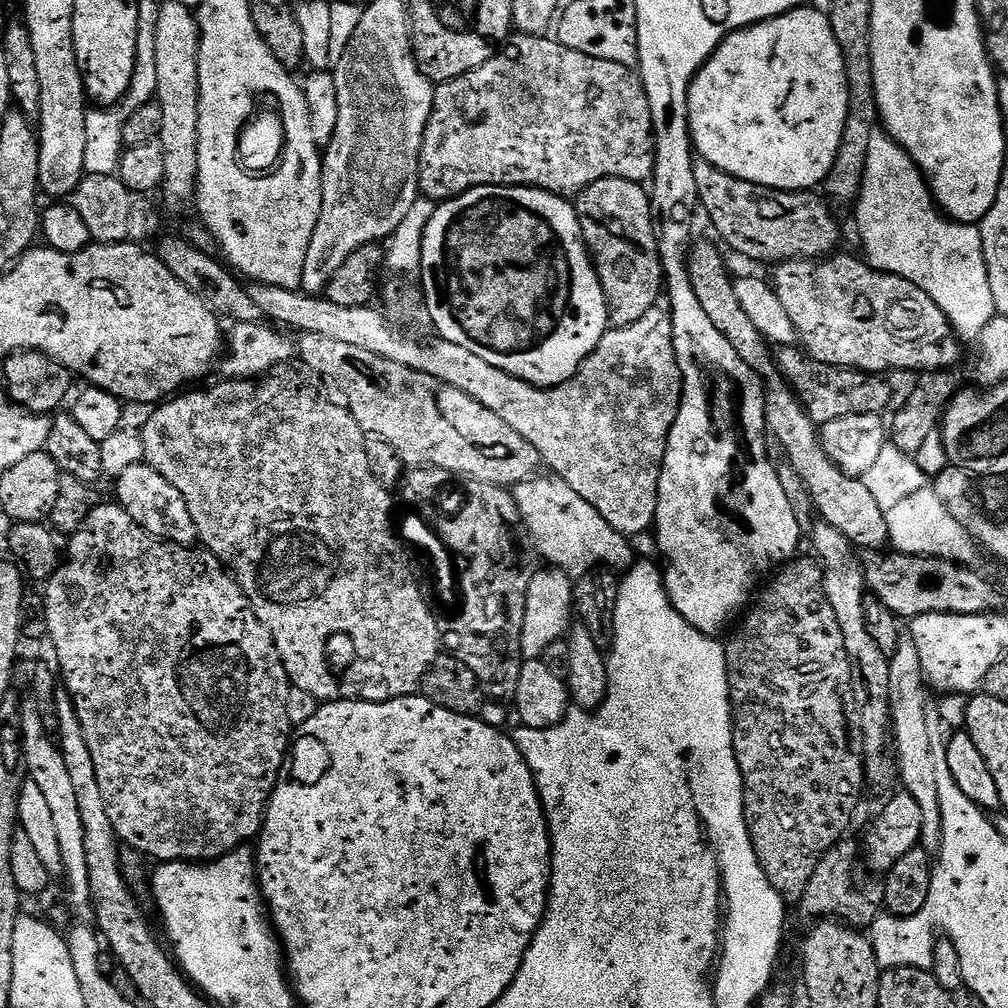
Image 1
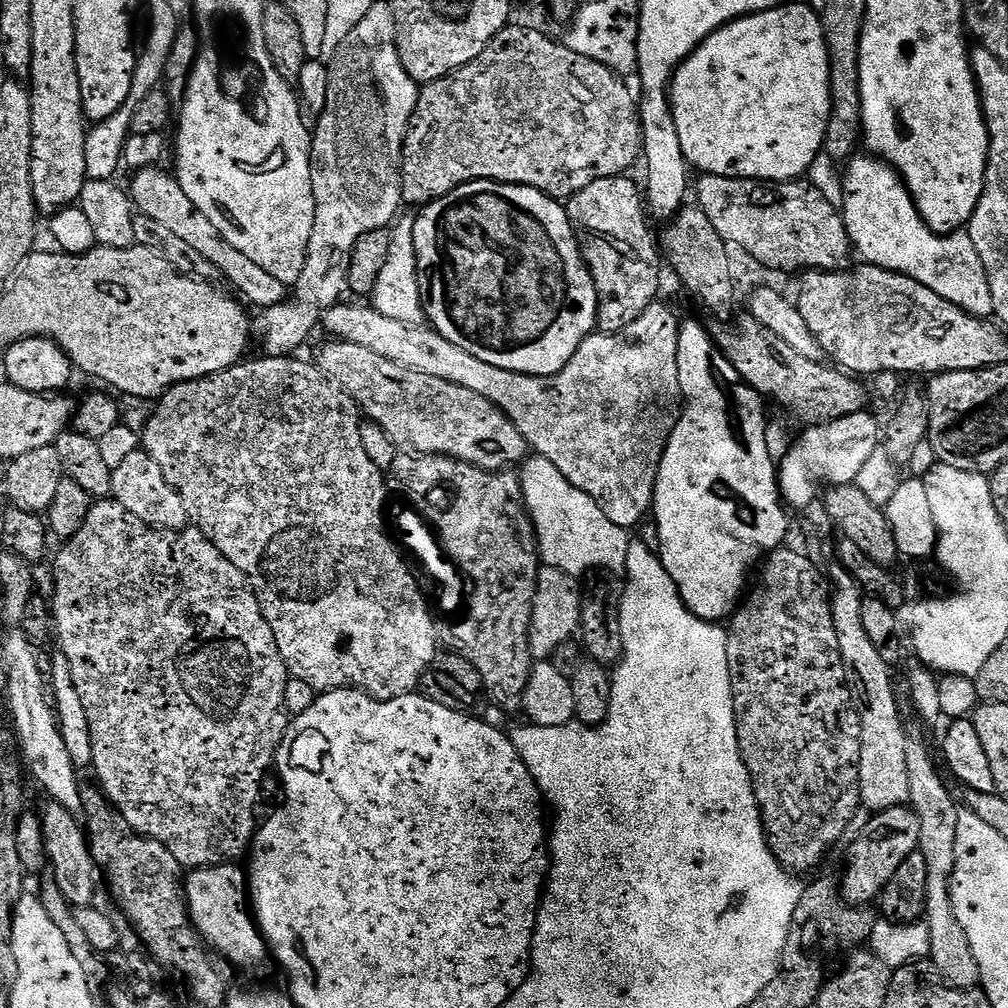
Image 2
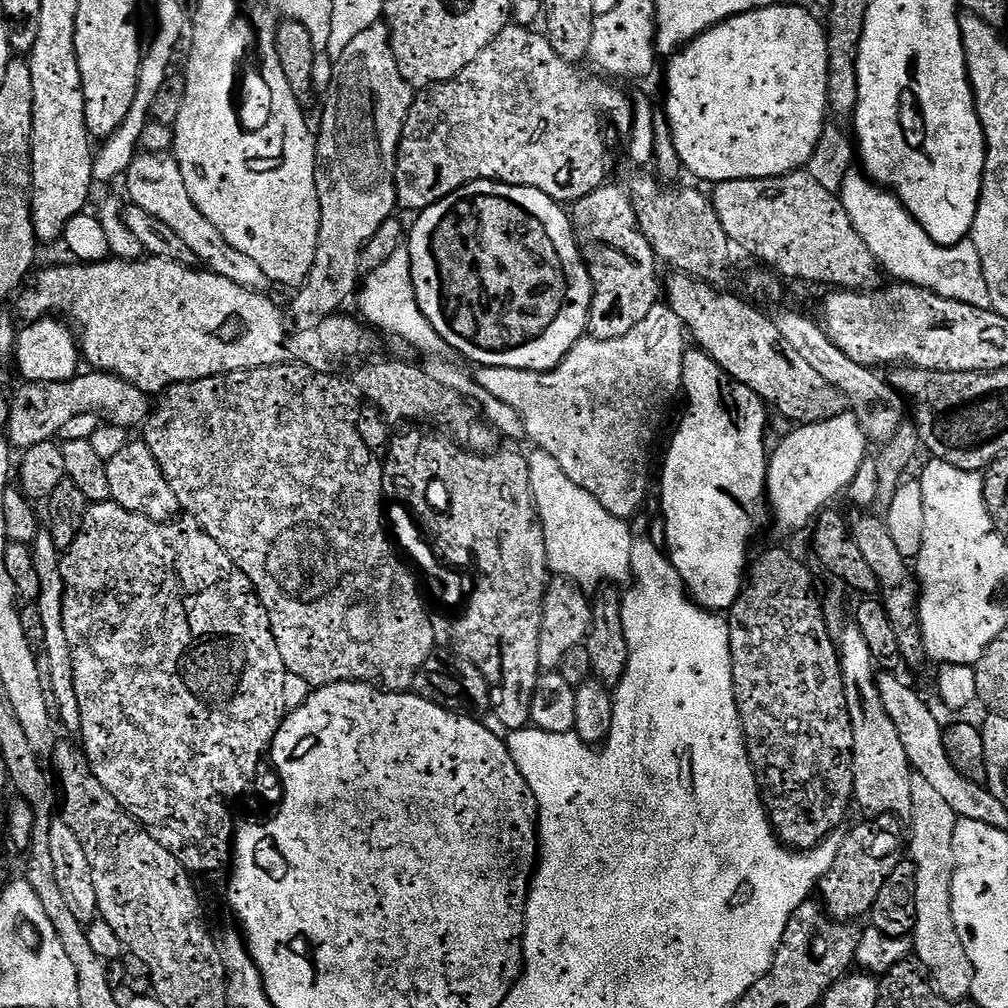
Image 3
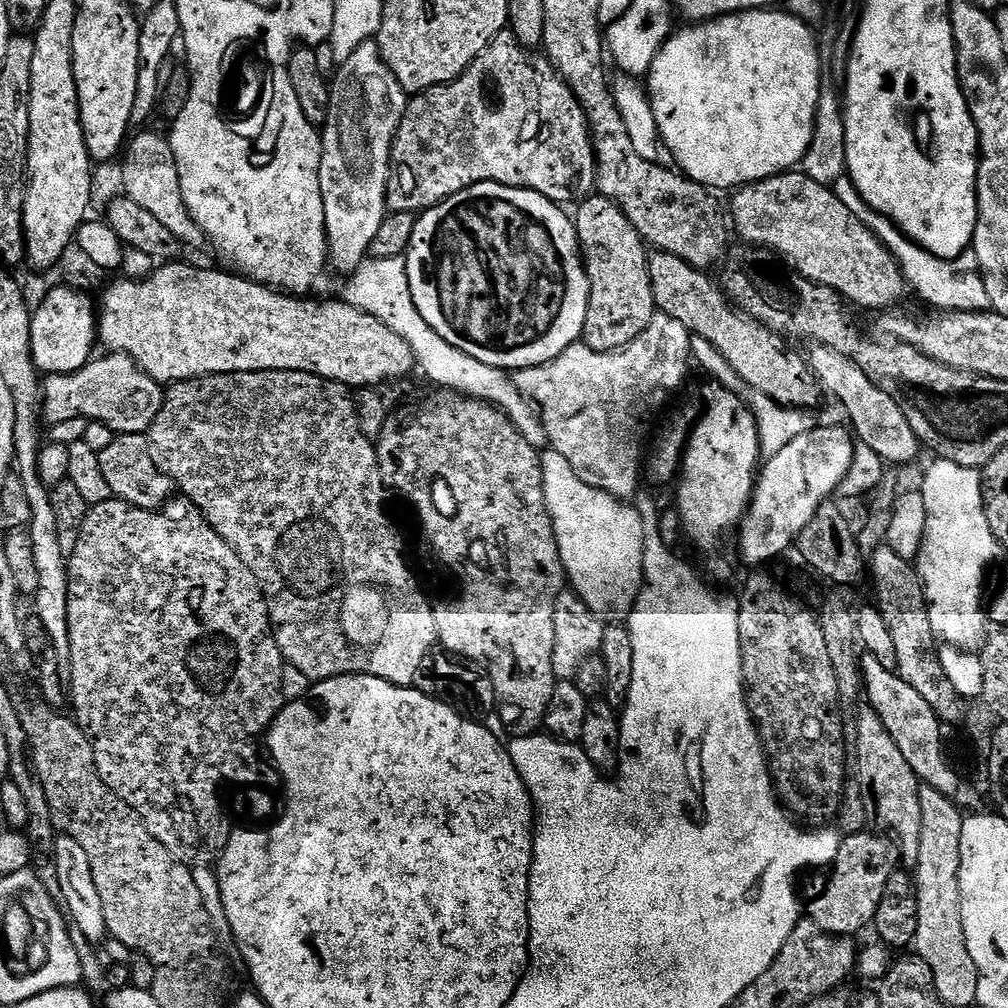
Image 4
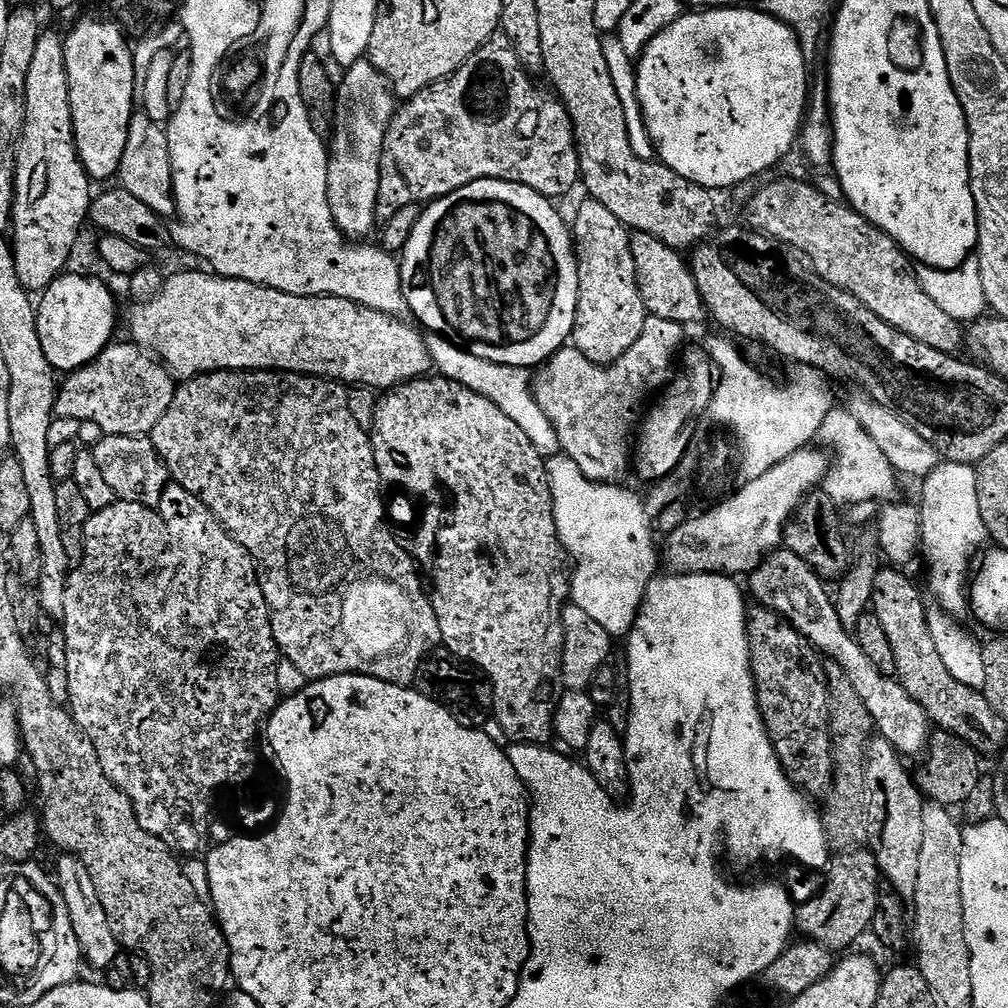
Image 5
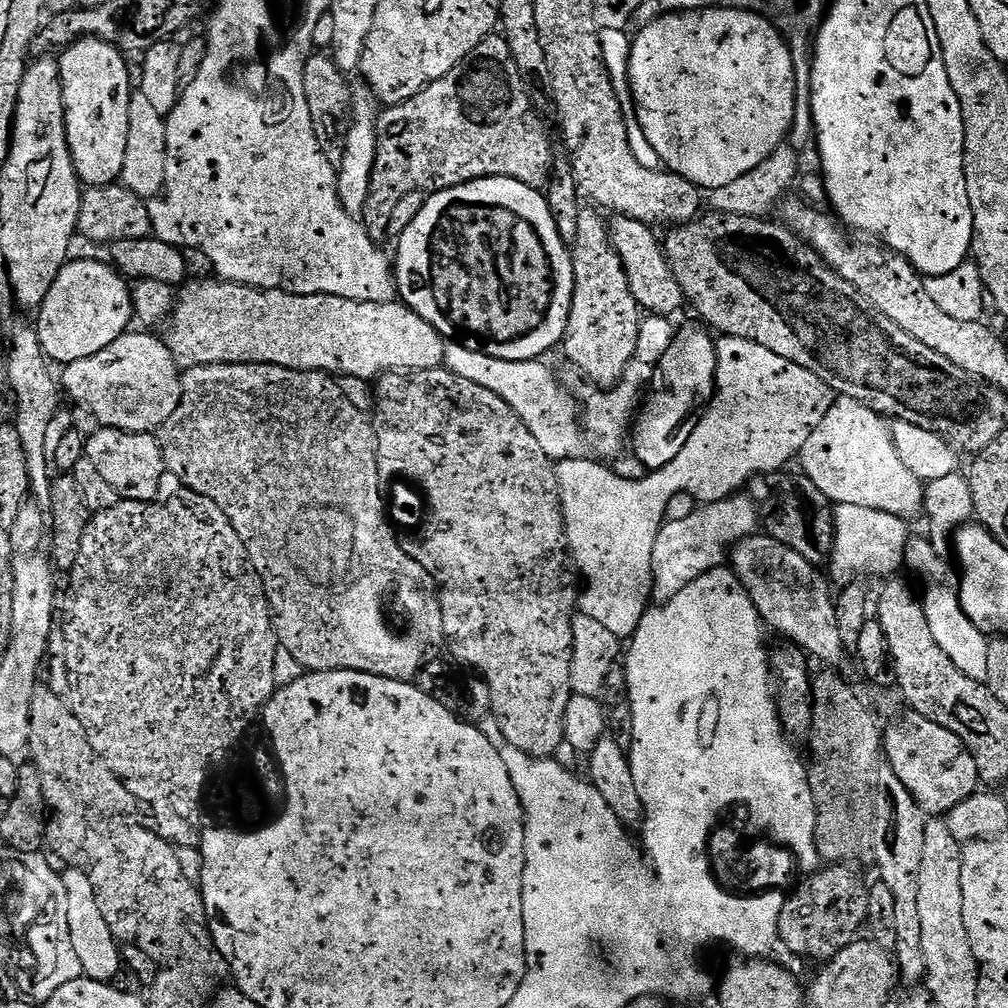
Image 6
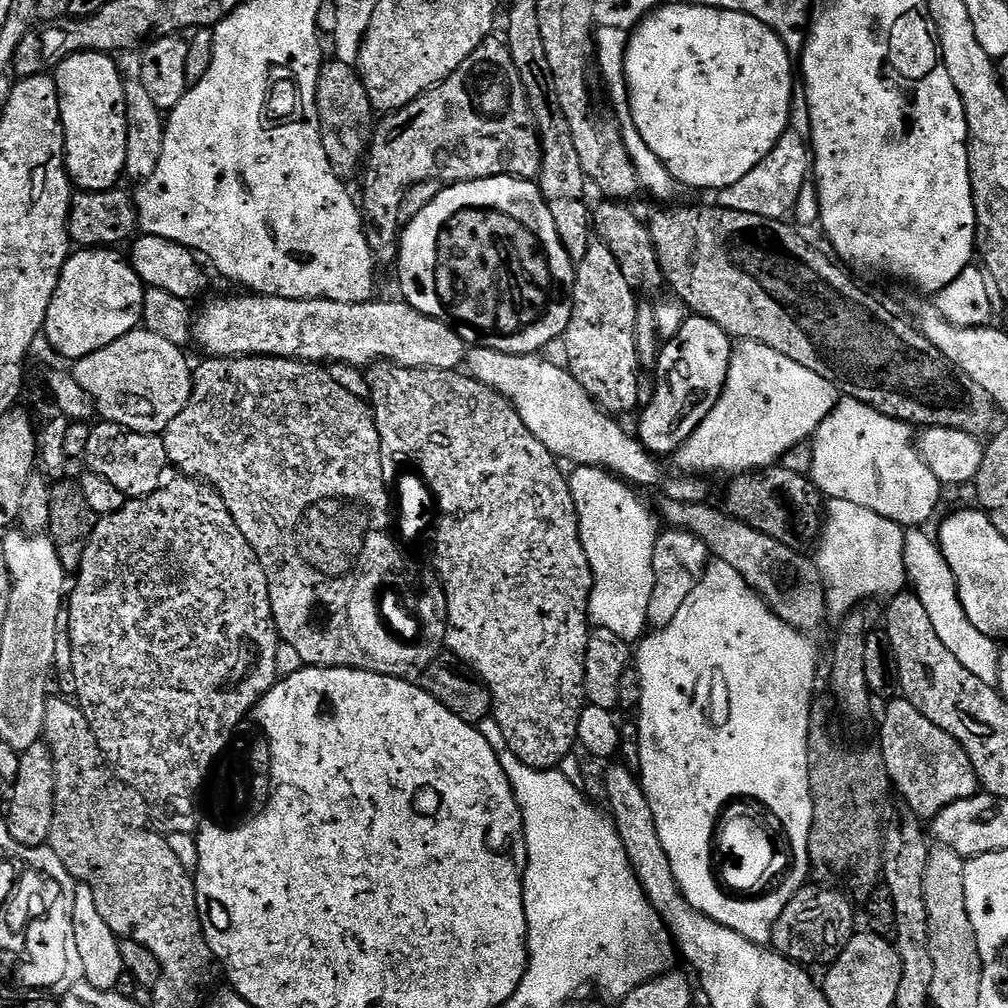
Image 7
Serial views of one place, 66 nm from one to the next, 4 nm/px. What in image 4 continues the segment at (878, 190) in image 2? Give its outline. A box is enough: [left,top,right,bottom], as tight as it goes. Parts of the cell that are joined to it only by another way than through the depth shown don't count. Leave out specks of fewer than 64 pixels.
[834,174,992,312]

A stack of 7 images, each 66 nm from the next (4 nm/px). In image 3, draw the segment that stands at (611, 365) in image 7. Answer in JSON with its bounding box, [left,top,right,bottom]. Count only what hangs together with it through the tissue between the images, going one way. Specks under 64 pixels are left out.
[570,182,662,340]

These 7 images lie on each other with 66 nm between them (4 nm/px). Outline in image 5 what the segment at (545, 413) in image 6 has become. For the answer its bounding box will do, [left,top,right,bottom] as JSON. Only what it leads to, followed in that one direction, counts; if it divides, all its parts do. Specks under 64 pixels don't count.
[427,334,561,458]

